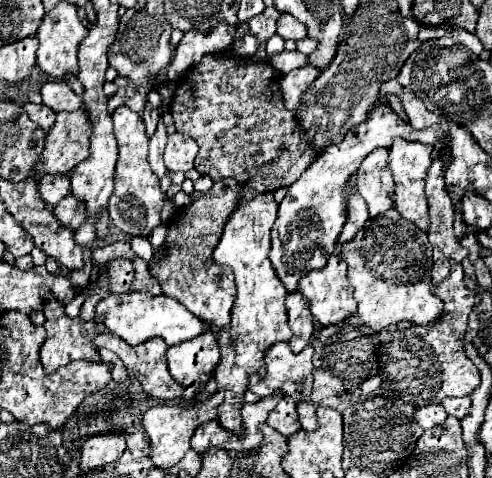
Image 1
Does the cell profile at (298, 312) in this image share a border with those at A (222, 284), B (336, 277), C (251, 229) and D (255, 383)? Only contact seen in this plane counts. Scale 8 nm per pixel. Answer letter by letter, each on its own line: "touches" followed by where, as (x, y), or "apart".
A: apart
B: touches (307, 307)
C: touches (287, 318)
D: touches (293, 351)

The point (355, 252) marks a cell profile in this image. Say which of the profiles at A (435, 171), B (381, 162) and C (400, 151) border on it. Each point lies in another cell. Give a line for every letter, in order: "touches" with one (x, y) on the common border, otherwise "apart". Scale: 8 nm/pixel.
A: touches (432, 259)
B: touches (381, 213)
C: touches (408, 220)

